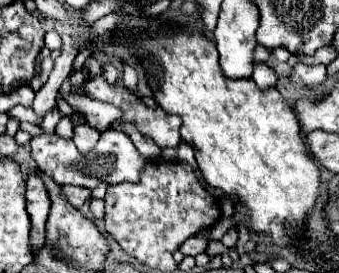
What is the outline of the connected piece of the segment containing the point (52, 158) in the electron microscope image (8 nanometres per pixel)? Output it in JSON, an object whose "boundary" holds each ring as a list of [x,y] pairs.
{"boundary":[[[106,129],[102,133],[100,141],[96,143],[96,147],[90,151],[90,155],[82,155],[76,149],[72,139],[62,139],[56,133],[32,137],[30,147],[32,147],[32,159],[36,161],[38,169],[44,171],[46,175],[50,175],[60,185],[72,183],[72,185],[82,185],[82,187],[94,189],[100,183],[106,183],[106,185],[116,185],[122,181],[136,183],[140,177],[140,171],[146,163],[146,159],[136,151],[130,137],[118,129]]]}

